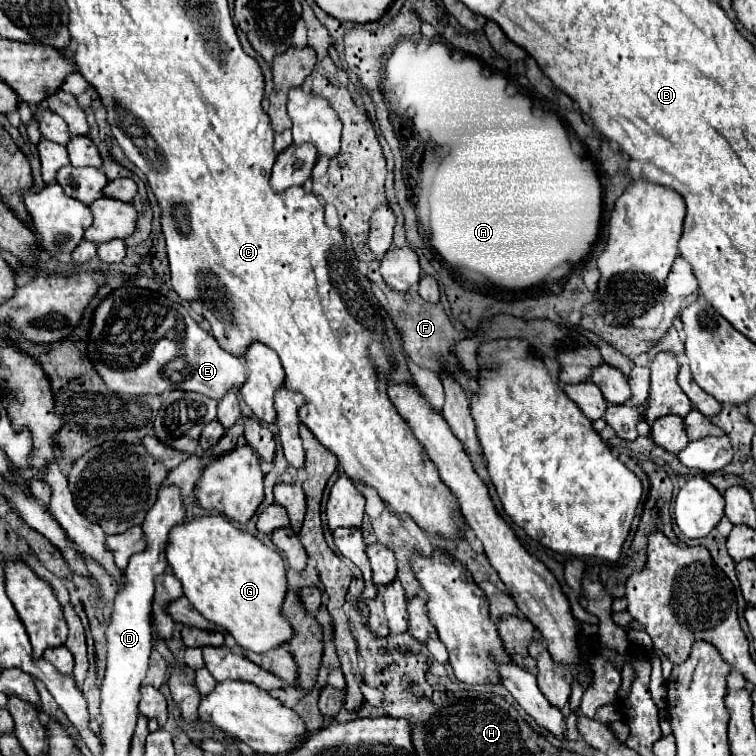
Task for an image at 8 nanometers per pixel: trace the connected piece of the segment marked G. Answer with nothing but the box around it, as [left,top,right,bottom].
[166,515,292,653]

